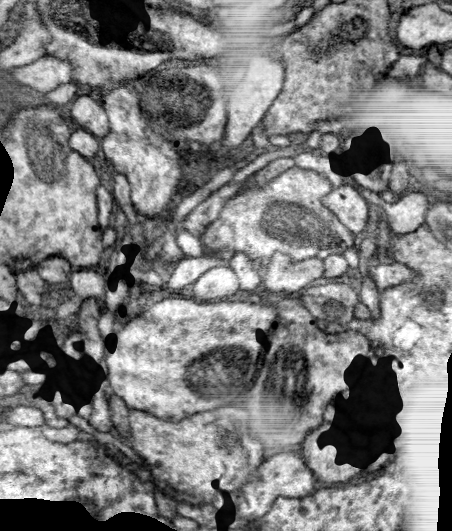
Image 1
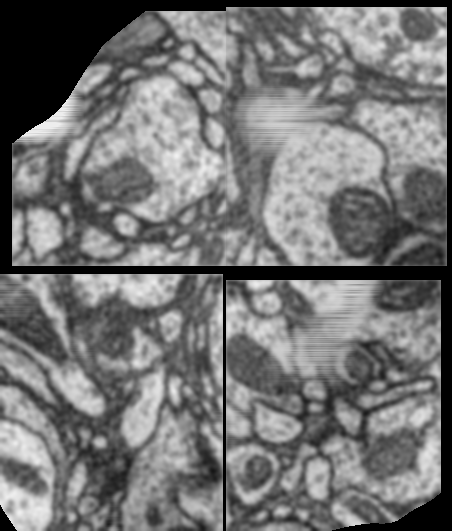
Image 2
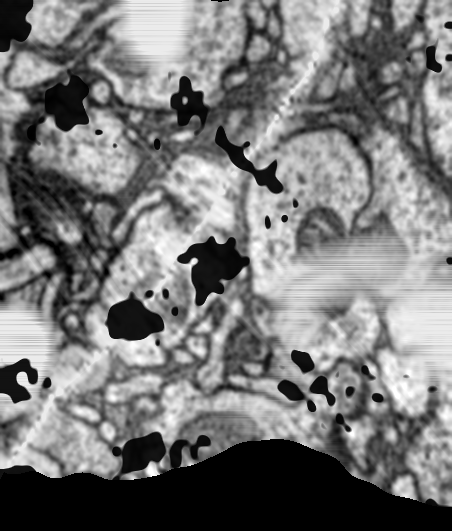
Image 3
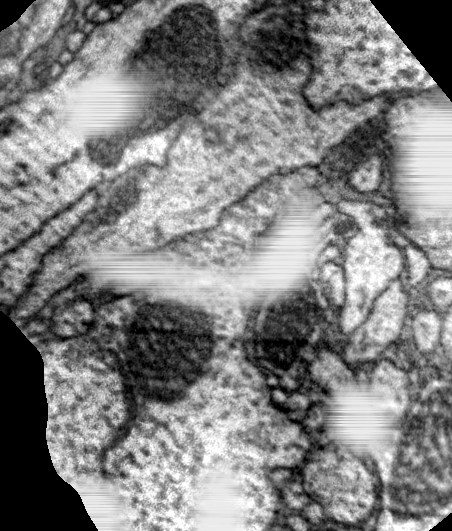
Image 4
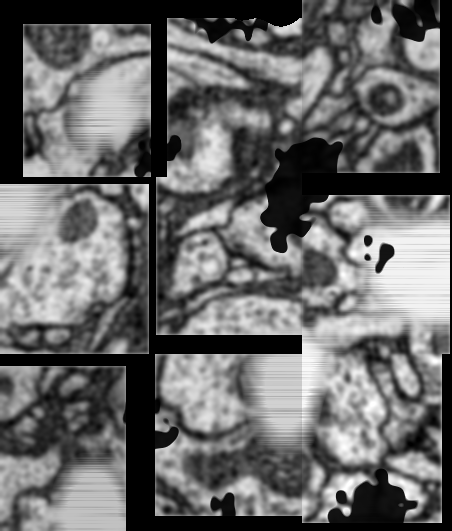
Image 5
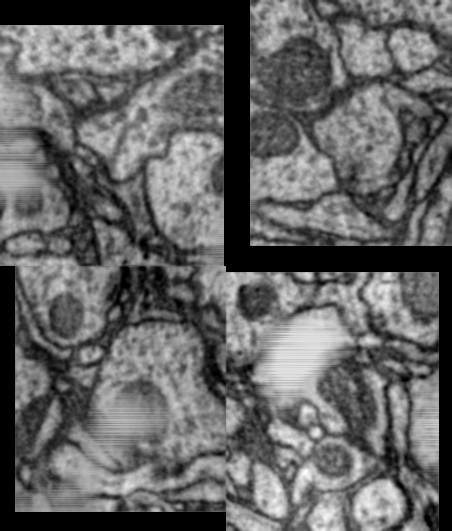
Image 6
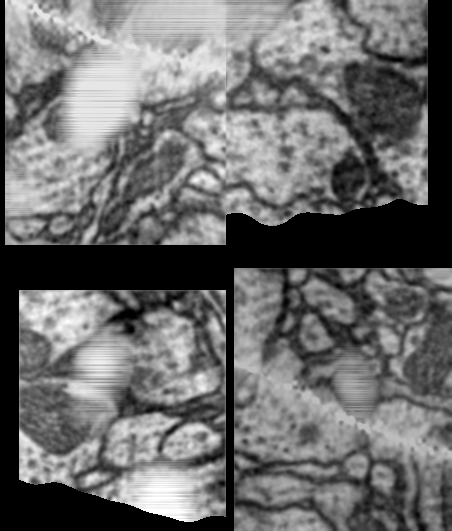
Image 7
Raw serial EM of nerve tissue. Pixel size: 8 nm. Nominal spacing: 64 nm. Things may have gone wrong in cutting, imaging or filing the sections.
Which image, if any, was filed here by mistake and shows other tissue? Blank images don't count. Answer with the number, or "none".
4

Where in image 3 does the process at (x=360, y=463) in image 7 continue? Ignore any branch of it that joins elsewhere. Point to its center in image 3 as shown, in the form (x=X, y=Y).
(x=203, y=327)

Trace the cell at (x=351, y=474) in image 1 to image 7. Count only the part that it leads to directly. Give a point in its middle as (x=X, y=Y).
(x=190, y=441)

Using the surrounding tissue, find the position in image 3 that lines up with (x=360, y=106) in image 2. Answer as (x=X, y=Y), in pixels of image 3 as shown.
(x=386, y=146)

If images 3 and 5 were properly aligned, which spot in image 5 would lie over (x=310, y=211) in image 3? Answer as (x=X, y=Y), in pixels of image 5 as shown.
(x=240, y=364)

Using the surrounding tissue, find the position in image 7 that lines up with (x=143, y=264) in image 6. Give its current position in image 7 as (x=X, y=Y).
(x=148, y=196)

